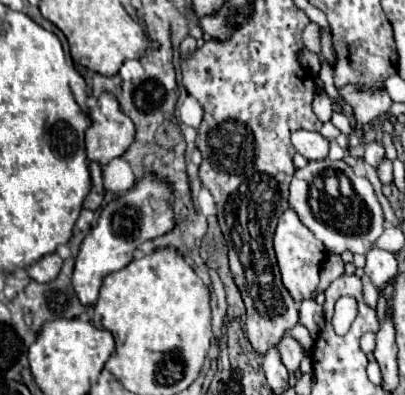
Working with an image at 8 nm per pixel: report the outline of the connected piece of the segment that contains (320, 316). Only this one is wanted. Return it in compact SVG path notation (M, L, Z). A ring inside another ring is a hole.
M313 299L301 301L299 303L299 321L311 331L311 337L317 337L321 331L321 325L325 325L323 307Z

